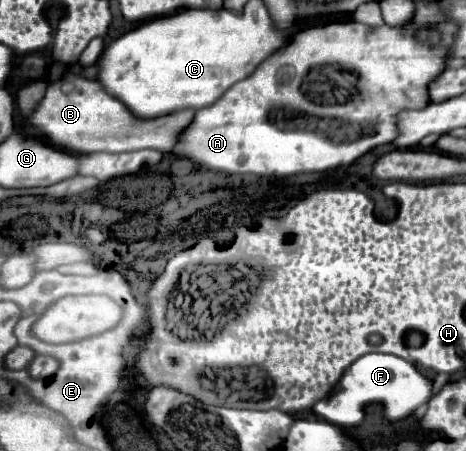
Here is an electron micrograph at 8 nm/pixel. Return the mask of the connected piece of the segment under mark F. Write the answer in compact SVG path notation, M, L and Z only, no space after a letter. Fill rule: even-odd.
M365 354L343 372L339 386L335 386L327 398L319 400L313 406L313 412L331 424L353 428L363 422L365 408L369 404L381 404L389 420L401 420L411 416L421 404L429 400L431 386L433 382L419 374L417 368L403 358L393 354Z

